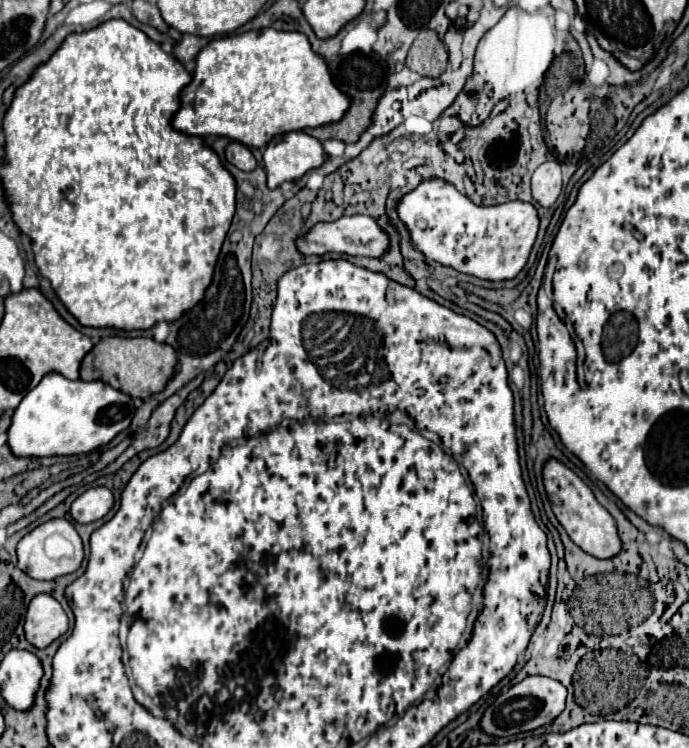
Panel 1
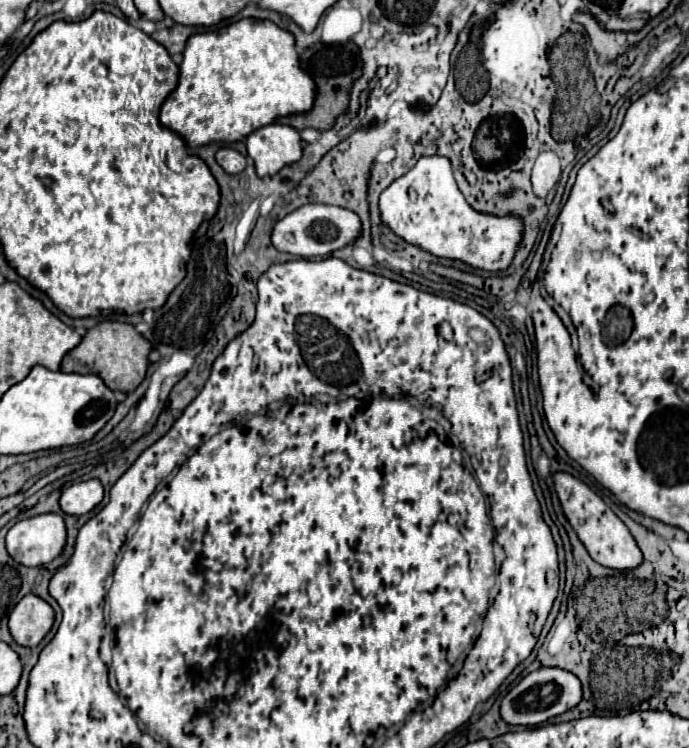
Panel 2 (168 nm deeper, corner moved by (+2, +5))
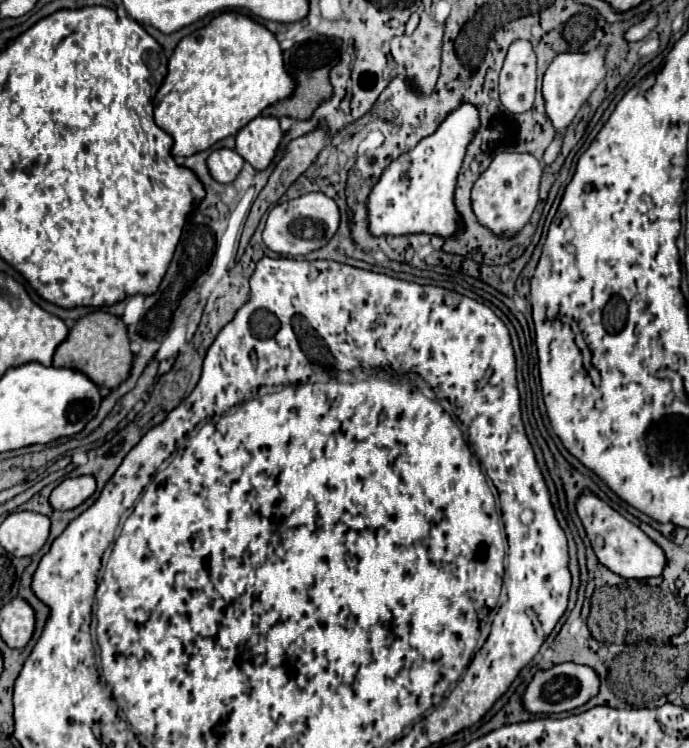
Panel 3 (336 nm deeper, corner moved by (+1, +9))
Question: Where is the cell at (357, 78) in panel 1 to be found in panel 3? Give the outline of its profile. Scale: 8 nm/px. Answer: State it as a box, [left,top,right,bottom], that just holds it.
[262,36,340,120]

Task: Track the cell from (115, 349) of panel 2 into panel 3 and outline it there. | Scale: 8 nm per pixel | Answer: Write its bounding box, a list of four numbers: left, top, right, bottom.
[54,310,134,390]

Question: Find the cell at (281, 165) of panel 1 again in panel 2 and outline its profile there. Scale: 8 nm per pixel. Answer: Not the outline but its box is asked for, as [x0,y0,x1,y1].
[247,124,301,178]

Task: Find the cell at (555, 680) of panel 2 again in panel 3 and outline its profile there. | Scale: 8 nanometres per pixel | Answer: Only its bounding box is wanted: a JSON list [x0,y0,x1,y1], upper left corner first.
[522,662,598,714]

